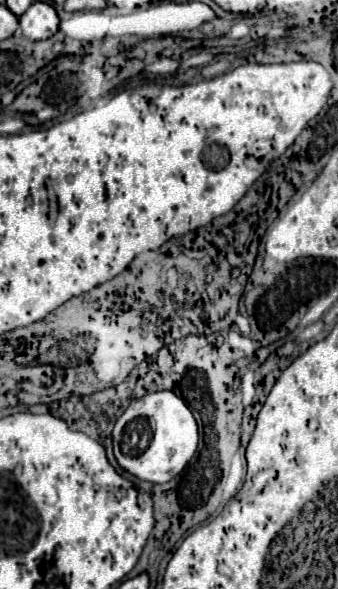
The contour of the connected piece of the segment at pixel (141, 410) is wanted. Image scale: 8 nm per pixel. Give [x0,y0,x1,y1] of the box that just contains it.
[114,390,198,482]

